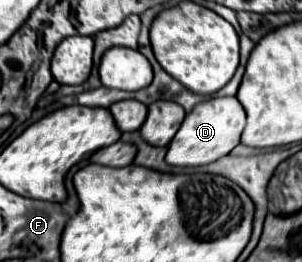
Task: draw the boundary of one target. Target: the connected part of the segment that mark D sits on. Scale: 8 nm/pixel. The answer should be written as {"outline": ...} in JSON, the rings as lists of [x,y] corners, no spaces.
{"outline":[[[213,97],[207,101],[201,101],[193,107],[193,111],[187,113],[185,121],[181,123],[181,129],[177,131],[177,137],[169,143],[167,151],[167,163],[179,165],[179,167],[199,167],[213,163],[221,159],[223,155],[231,153],[235,145],[239,145],[239,137],[245,127],[245,109],[237,101],[237,97]]]}

